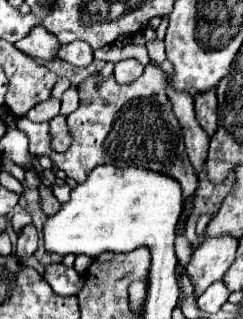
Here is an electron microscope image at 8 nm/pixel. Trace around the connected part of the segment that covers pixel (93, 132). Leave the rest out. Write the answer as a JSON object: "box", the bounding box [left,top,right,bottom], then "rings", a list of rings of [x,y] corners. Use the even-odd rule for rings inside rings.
{"box":[18,65,198,207],"rings":[[[148,65],[144,75],[128,85],[116,83],[114,75],[96,87],[98,73],[92,73],[78,85],[80,107],[68,115],[68,127],[72,131],[74,143],[66,153],[56,153],[50,147],[48,123],[32,123],[30,119],[18,119],[18,129],[30,139],[30,153],[36,157],[50,157],[54,165],[66,171],[68,177],[82,183],[88,173],[98,165],[134,165],[150,169],[156,173],[166,173],[176,177],[182,187],[184,207],[188,199],[196,197],[198,177],[190,159],[186,157],[186,147],[182,141],[182,125],[178,123],[172,105],[166,97],[168,75],[154,65]]]}

